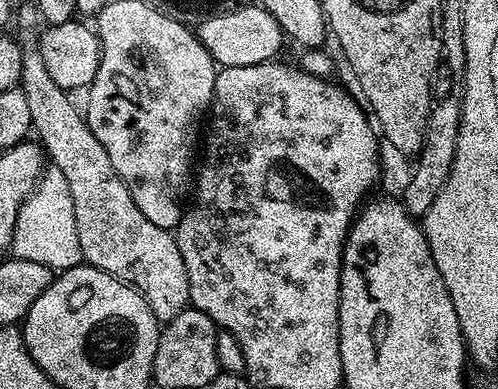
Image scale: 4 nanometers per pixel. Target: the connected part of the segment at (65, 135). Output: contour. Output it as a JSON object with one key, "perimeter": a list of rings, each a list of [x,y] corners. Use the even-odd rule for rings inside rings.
{"perimeter":[[[21,43],[21,56],[23,57],[23,73],[19,84],[23,97],[27,97],[27,106],[31,109],[31,121],[33,131],[39,140],[48,162],[67,177],[67,189],[71,189],[71,205],[75,205],[75,233],[79,233],[79,249],[82,260],[90,267],[98,267],[117,279],[123,280],[129,286],[134,287],[147,301],[151,313],[162,323],[171,322],[180,311],[190,306],[189,278],[187,277],[187,265],[183,265],[183,253],[179,253],[173,231],[159,229],[152,221],[147,221],[135,205],[127,185],[115,173],[115,165],[111,165],[111,157],[107,157],[107,149],[99,145],[99,137],[91,133],[85,116],[72,103],[70,92],[64,91],[47,73],[47,65],[43,65],[40,46]]]}

